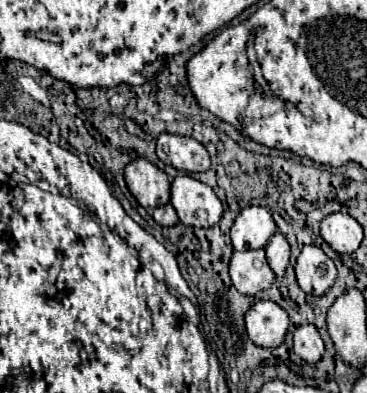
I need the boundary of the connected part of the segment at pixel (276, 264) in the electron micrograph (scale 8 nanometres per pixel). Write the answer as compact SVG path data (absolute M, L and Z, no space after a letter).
M276 231L272 235L272 241L268 241L266 259L268 259L274 275L284 275L288 261L290 261L290 249L288 249L288 241L284 241L284 235L280 231Z

